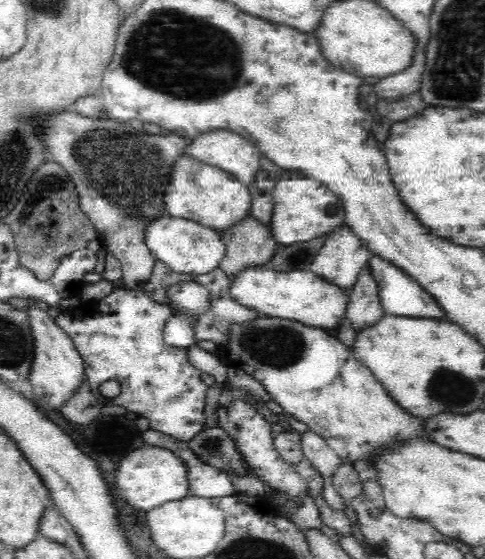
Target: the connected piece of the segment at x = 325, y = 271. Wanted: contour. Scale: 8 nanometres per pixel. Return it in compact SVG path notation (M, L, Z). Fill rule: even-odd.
M346 225L329 232L321 250L309 265L309 269L341 292L349 292L355 284L361 266L370 259L369 251Z

